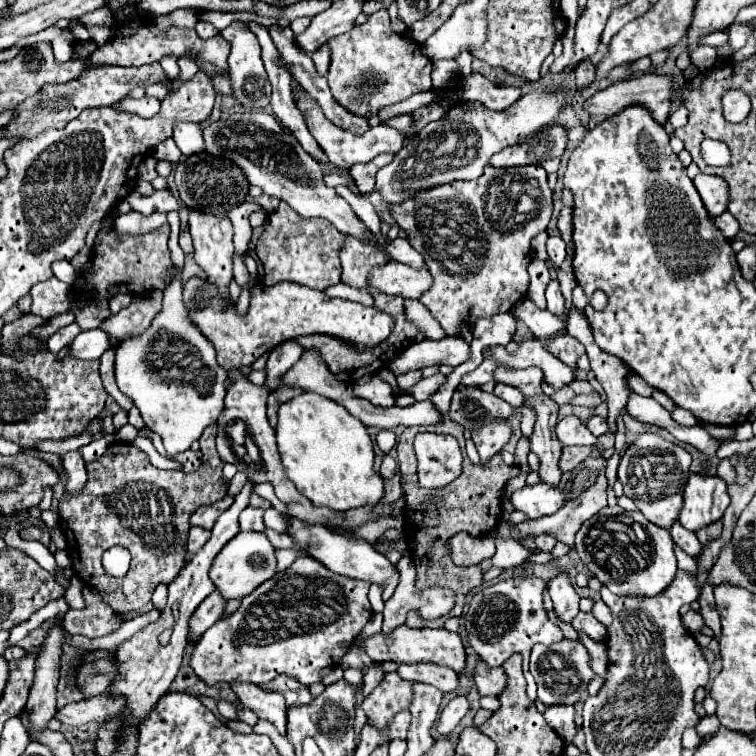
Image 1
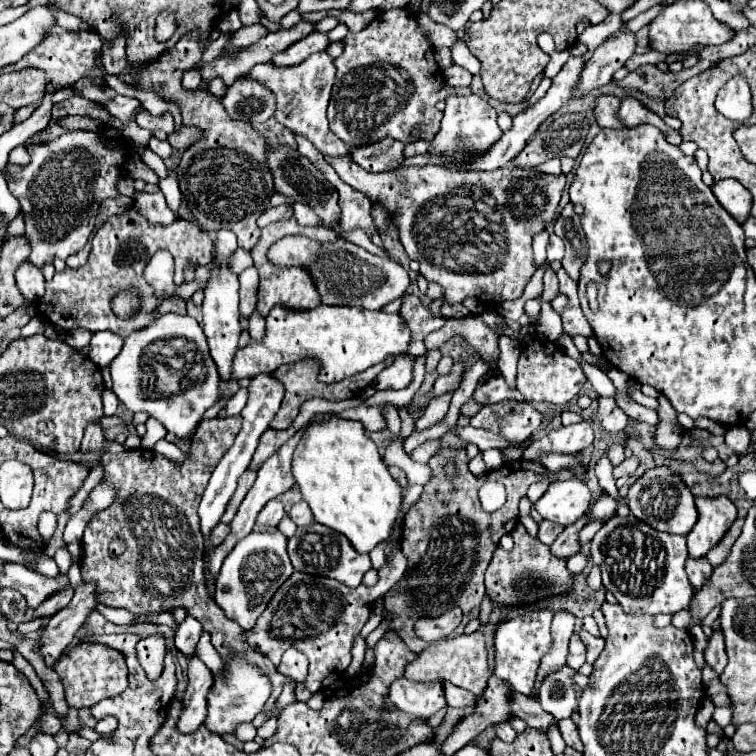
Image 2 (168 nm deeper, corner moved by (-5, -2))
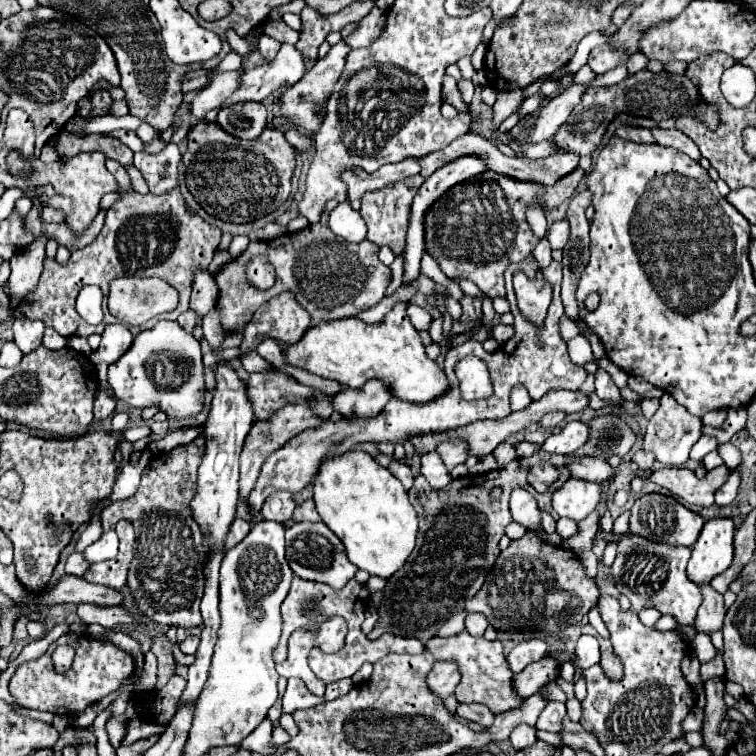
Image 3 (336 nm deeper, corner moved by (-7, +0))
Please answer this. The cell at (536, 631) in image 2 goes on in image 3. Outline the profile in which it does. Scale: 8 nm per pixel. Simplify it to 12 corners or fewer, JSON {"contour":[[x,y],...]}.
{"contour":[[541,638],[519,642],[507,656],[509,670],[521,672],[547,654]]}

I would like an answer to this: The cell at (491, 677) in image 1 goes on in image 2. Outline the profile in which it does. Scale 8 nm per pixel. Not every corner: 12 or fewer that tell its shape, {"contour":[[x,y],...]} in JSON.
{"contour":[[515,692],[511,708],[531,728],[547,734],[555,718]]}

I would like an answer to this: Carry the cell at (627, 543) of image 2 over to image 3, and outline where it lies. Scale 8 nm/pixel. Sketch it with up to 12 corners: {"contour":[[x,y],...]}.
{"contour":[[639,534],[611,542],[611,576],[631,612],[657,608],[681,626],[701,592],[689,548]]}

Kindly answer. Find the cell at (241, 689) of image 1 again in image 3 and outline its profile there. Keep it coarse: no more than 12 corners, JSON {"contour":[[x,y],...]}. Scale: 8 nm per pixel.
{"contour":[[205,436],[161,452],[101,512],[137,524],[139,616],[199,626],[203,534],[191,514]]}

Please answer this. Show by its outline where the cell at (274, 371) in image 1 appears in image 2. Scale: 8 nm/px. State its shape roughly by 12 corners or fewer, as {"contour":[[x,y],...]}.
{"contour":[[253,378],[235,444],[217,464],[199,504],[209,596],[211,530],[221,522],[237,478],[279,410],[283,386]]}

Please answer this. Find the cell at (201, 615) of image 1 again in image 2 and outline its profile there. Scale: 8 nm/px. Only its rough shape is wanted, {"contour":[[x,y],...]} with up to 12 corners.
{"contour":[[187,616],[175,634],[177,650],[193,654],[201,624]]}

